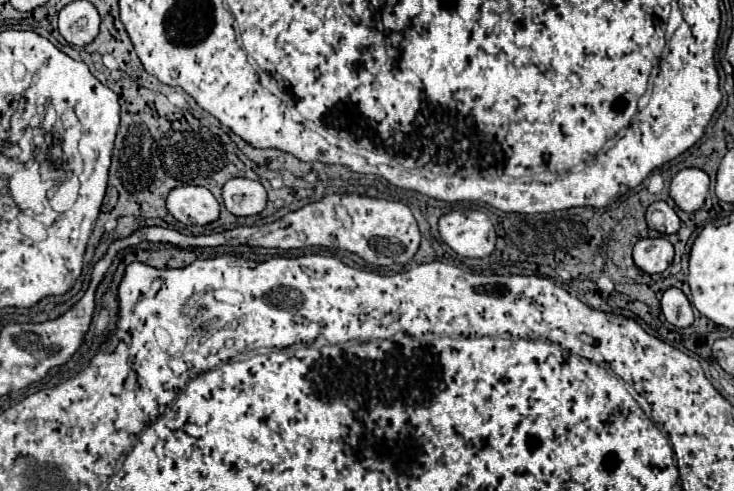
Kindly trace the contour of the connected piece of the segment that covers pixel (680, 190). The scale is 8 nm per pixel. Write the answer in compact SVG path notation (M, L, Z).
M685 168L671 180L669 192L681 210L695 212L707 198L709 176L699 168Z

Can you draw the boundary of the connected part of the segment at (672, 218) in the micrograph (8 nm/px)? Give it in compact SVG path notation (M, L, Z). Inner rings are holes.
M653 202L647 208L647 224L649 224L649 228L659 230L661 234L675 234L681 228L679 216L675 214L675 210L667 202ZM655 212L661 212L663 214L663 222L655 222L655 218L653 218Z

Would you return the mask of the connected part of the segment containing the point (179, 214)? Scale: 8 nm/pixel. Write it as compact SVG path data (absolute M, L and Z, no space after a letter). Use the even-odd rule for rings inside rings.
M203 186L173 188L167 196L169 212L183 224L205 226L219 218L219 202Z

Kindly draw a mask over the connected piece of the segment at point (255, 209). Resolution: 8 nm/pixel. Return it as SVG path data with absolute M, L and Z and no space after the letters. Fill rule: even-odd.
M231 178L223 186L223 204L235 216L255 216L267 204L267 192L261 182L249 178Z

